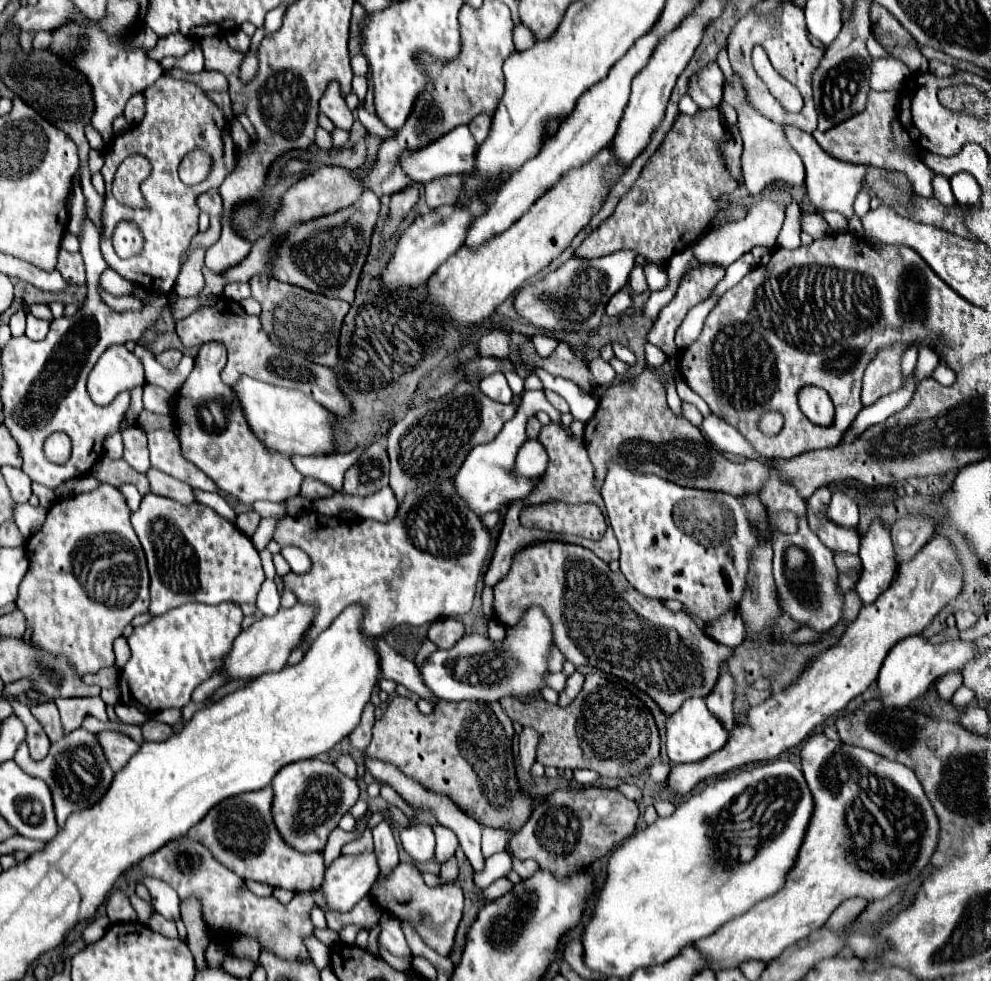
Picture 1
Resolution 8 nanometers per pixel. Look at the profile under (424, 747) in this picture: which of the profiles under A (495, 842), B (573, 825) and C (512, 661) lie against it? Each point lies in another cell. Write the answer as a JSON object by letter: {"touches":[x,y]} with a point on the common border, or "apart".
{"A":{"touches":[498,827]},"B":{"touches":[526,820]},"C":{"touches":[469,700]}}

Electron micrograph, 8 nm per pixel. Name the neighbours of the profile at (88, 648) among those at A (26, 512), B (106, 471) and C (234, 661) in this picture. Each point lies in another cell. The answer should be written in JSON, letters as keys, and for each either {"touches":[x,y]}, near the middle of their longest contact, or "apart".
{"A":{"touches":[40,526]},"B":{"touches":[109,484]},"C":"apart"}

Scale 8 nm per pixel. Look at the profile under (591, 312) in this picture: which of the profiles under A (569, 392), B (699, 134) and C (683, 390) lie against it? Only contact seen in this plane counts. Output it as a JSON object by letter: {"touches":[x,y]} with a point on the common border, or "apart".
{"A":"apart","B":{"touches":[607,253]},"C":"apart"}

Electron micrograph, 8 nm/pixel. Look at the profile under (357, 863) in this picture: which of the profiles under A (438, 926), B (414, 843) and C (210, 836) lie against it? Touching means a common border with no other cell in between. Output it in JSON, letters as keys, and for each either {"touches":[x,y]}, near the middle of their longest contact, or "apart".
{"A":{"touches":[372,886]},"B":"apart","C":{"touches":[323,877]}}

